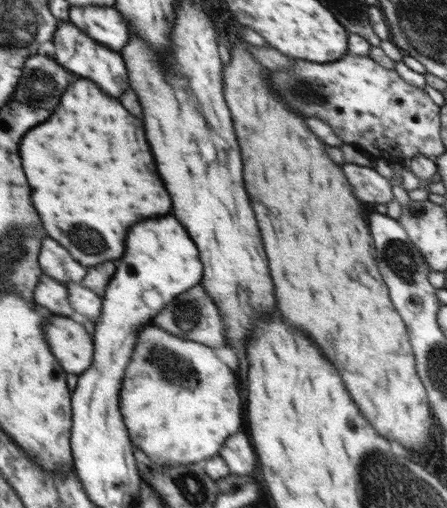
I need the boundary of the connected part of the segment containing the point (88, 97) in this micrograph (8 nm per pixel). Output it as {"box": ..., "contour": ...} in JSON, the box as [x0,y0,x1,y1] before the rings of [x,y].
{"box":[22,79,170,268],"contour":[[[88,79],[70,85],[50,119],[22,137],[22,161],[26,161],[26,177],[30,177],[30,185],[34,185],[34,207],[42,213],[46,231],[85,268],[120,259],[124,255],[126,233],[134,223],[170,211],[170,197],[150,155],[142,121]]]}

